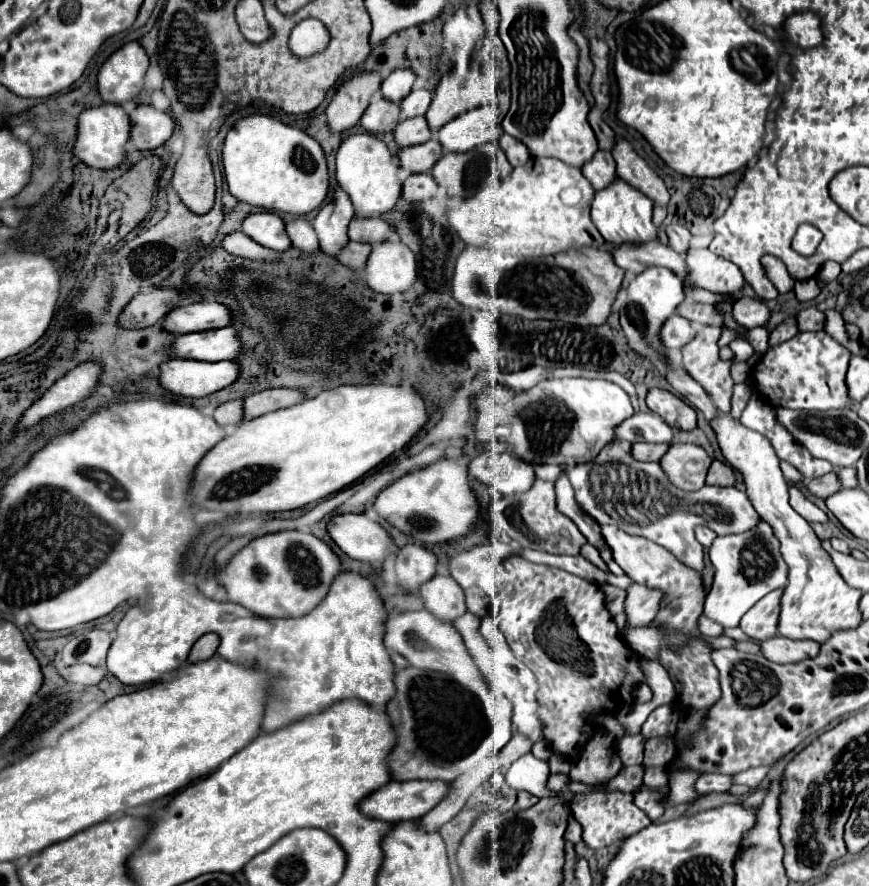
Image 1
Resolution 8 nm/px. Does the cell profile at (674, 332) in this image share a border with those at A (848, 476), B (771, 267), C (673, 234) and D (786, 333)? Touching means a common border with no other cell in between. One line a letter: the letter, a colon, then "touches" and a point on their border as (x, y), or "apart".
A: apart
B: apart
C: apart
D: apart

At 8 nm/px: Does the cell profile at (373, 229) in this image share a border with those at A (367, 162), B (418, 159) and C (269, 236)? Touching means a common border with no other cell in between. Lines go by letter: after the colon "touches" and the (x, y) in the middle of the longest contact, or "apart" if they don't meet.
A: touches (369, 217)
B: apart
C: apart

